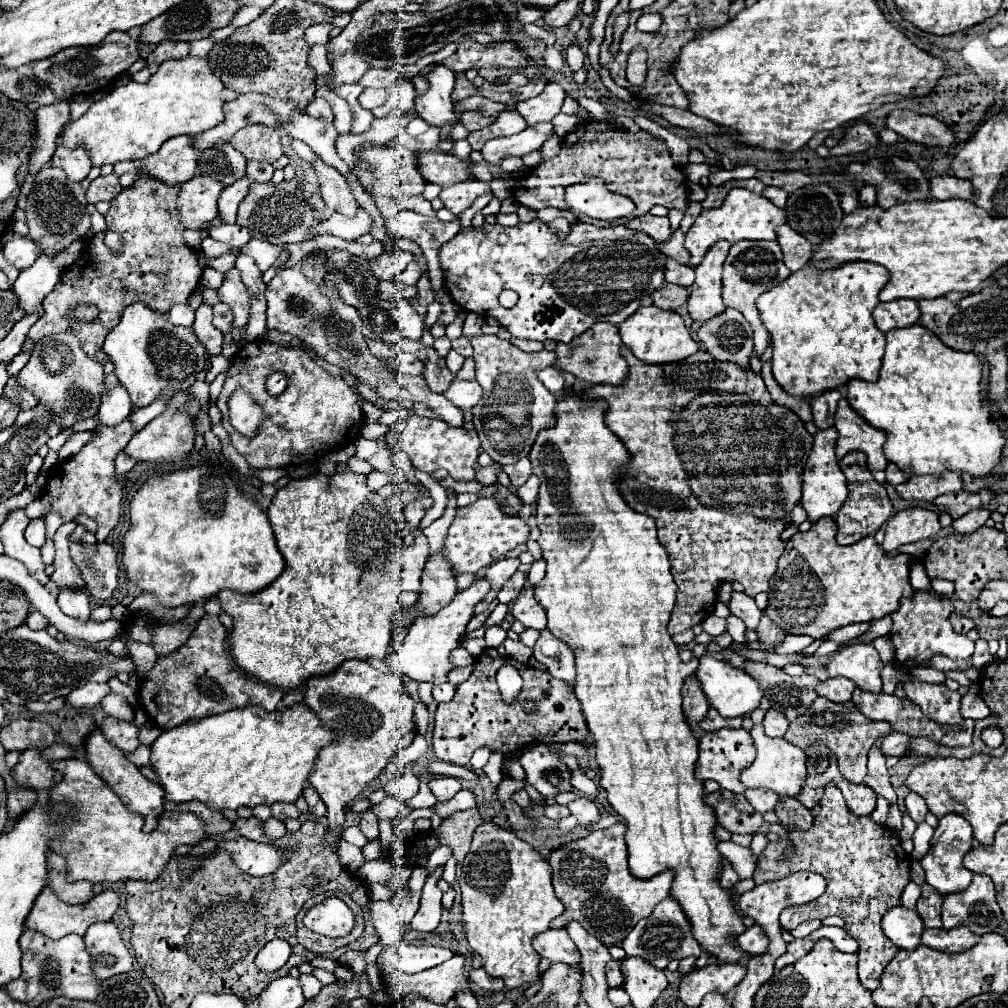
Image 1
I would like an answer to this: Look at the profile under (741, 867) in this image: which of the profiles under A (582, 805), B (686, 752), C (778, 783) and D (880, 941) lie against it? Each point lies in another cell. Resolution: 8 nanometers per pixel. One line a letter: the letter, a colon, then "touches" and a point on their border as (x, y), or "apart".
A: apart
B: touches (717, 848)
C: apart
D: touches (754, 868)

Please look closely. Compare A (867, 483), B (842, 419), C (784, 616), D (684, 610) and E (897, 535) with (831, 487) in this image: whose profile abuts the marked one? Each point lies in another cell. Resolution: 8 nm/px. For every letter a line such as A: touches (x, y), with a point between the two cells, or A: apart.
A: touches (847, 487)
B: touches (835, 442)
C: touches (823, 517)
D: touches (803, 469)
E: apart

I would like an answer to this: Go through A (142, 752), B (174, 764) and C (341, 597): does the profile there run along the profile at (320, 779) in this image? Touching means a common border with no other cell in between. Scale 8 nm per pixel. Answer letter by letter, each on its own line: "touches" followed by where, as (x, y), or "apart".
A: apart
B: touches (324, 746)
C: touches (335, 669)

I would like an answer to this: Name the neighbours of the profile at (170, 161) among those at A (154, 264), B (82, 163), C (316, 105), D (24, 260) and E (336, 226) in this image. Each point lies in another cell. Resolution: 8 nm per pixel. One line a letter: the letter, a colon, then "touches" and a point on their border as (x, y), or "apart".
A: touches (158, 178)
B: apart
C: apart
D: apart
E: apart

